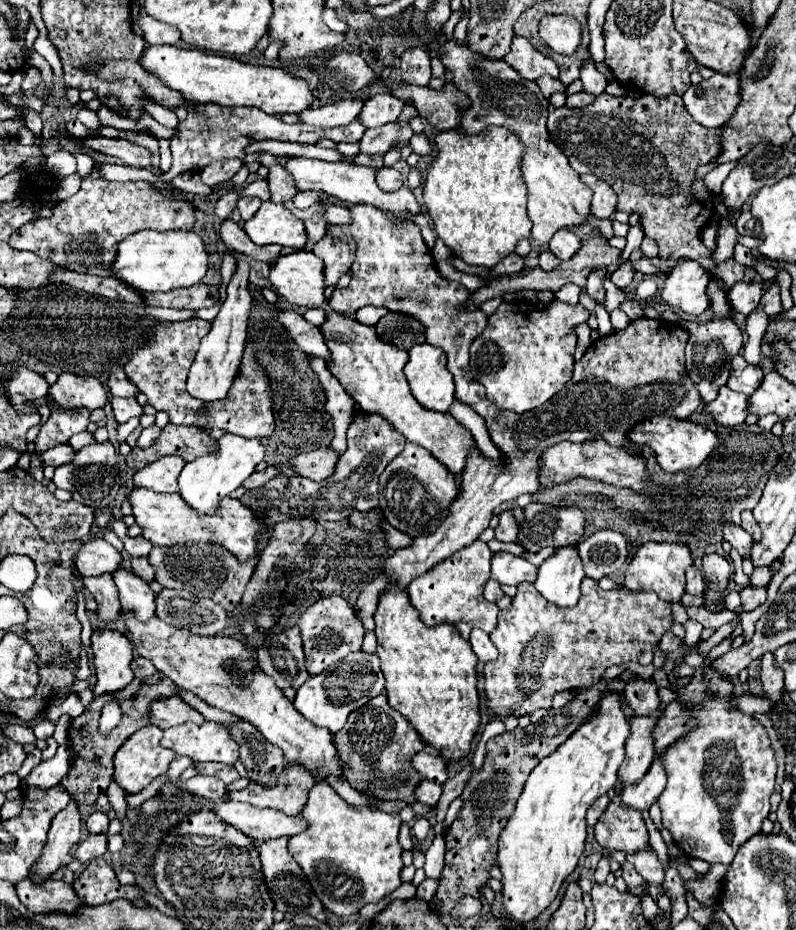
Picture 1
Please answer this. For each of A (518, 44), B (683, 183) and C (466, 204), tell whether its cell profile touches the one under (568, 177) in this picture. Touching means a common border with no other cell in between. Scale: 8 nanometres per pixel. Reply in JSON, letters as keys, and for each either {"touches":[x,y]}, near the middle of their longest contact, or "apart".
{"A":{"touches":[518,72]},"B":{"touches":[556,144]},"C":{"touches":[520,163]}}

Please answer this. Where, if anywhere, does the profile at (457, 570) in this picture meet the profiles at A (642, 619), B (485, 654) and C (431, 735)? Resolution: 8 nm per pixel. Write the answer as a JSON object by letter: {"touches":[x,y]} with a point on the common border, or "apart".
{"A":{"touches":[496,623]},"B":{"touches":[481,629]},"C":{"touches":[419,613]}}

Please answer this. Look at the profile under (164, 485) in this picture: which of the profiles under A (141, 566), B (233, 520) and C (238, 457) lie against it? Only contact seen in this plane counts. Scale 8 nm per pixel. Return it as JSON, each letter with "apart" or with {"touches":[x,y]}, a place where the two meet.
{"A":"apart","B":{"touches":[155,490]},"C":{"touches":[179,475]}}

